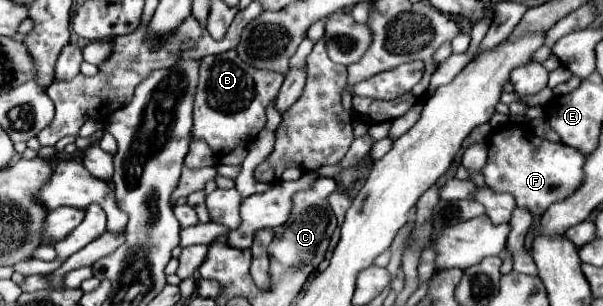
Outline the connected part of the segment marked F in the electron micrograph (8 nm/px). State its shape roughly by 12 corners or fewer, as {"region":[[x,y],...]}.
{"region":[[518,124],[488,136],[482,174],[540,216],[582,184],[586,156]]}

